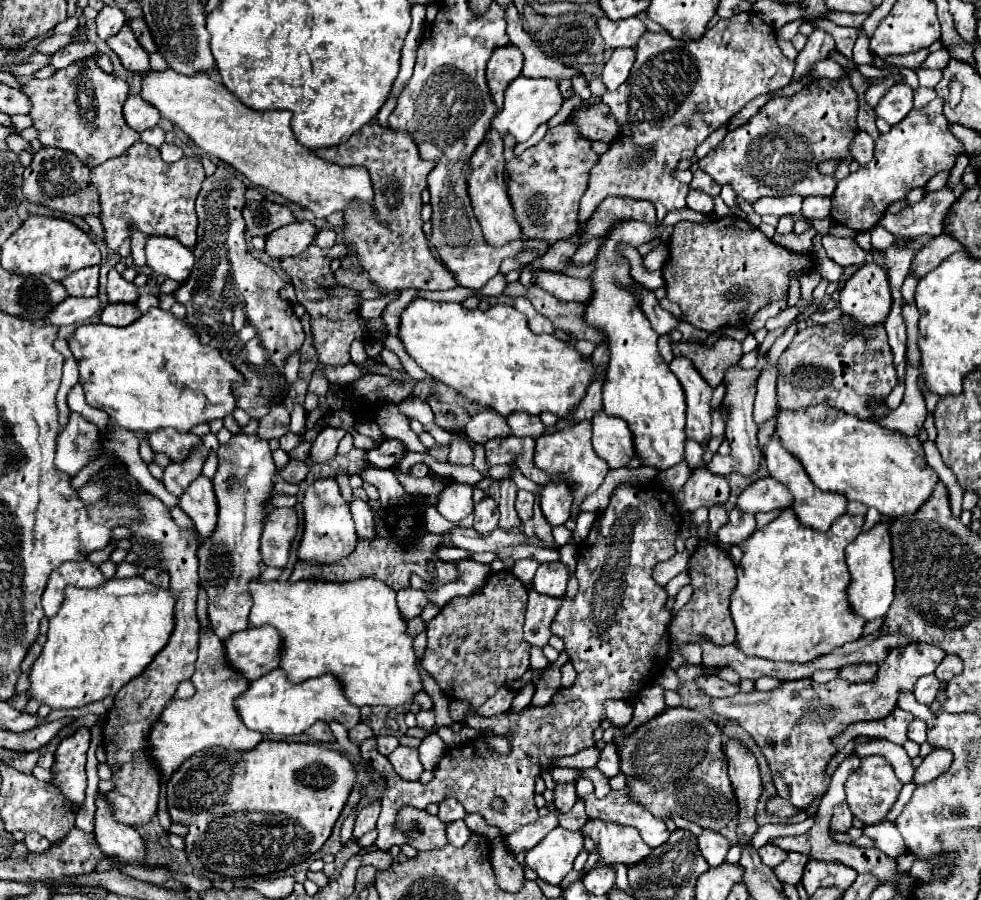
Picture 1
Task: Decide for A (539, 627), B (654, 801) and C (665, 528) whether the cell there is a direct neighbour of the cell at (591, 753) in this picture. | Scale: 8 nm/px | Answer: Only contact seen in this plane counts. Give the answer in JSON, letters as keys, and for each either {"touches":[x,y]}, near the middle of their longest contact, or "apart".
{"A":"apart","B":"apart","C":{"touches":[570,755]}}

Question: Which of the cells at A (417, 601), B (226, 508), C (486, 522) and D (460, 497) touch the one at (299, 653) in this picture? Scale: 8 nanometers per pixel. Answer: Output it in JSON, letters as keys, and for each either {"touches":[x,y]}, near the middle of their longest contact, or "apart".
{"A":{"touches":[398,608]},"B":{"touches":[249,597]},"C":"apart","D":"apart"}

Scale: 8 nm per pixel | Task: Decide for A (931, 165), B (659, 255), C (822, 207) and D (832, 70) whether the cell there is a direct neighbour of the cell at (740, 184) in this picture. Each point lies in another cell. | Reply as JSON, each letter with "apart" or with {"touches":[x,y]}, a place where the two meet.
{"A":{"touches":[838,182]},"B":"apart","C":{"touches":[816,195]},"D":{"touches":[832,78]}}

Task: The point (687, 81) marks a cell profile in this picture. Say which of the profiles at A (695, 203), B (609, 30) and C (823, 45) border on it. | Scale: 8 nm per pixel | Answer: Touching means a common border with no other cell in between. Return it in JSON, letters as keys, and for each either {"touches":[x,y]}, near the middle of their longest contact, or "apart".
{"A":{"touches":[686,196]},"B":{"touches":[640,38]},"C":{"touches":[793,71]}}

